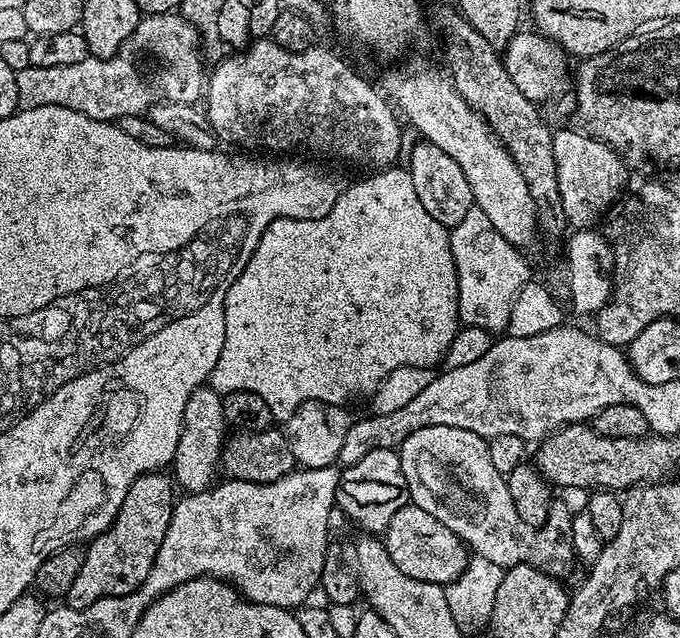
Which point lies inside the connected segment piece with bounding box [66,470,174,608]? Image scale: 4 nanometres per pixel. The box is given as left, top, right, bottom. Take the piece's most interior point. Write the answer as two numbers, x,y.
116,563

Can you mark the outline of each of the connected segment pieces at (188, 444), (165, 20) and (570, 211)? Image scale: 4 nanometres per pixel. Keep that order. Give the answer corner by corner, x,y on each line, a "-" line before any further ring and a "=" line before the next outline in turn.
210,386
196,388
186,402
182,414
182,430
178,438
178,450
174,454
171,467
176,468
174,480
177,485
184,487
185,493
205,492
213,487
221,467
220,454
226,443
226,421
224,418
224,401
221,393
=
179,11
154,13
145,15
138,22
134,34
122,42
120,49
112,56
94,56
89,54
82,62
74,62
74,66
32,66
16,74
18,86
18,105
20,108
34,106
66,106
77,108
95,120
119,121
121,116
139,116
147,113
155,104
170,102
186,102
196,104
206,92
205,57
202,55
200,31
=
555,129
552,141
564,219
573,229
589,229
621,194
628,180
625,159
608,144
579,129

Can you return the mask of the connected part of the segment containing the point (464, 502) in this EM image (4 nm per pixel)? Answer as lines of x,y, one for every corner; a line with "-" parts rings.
426,426
425,429
414,430
398,447
409,501
426,510
431,517
438,518
475,555
486,558
486,562
494,562
494,566
507,569
513,564
532,564
554,577
564,578
572,563
576,564
578,560
571,536
573,509
568,509
566,501
556,498
552,501
546,522
539,528
522,522
510,499
506,476
494,468
488,446
487,439
457,426

